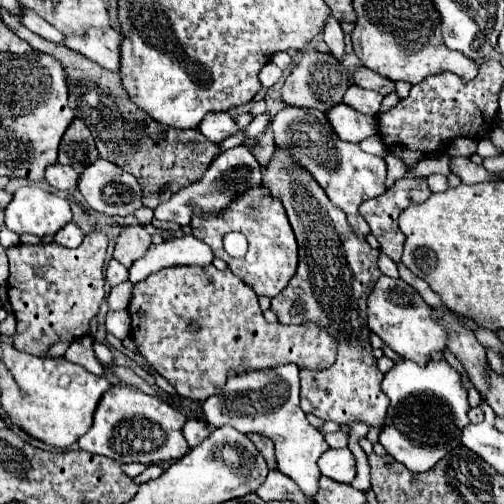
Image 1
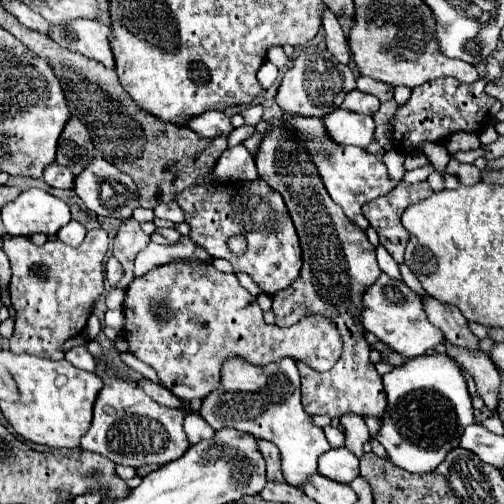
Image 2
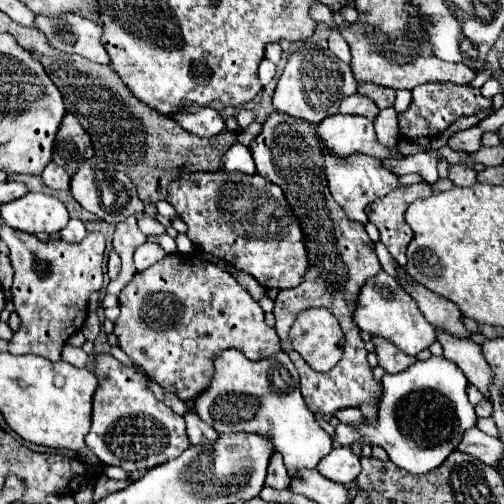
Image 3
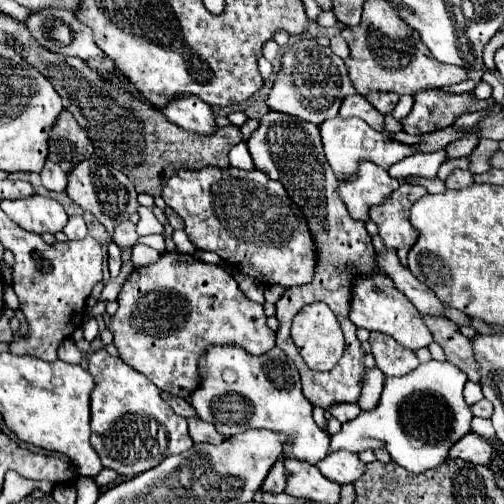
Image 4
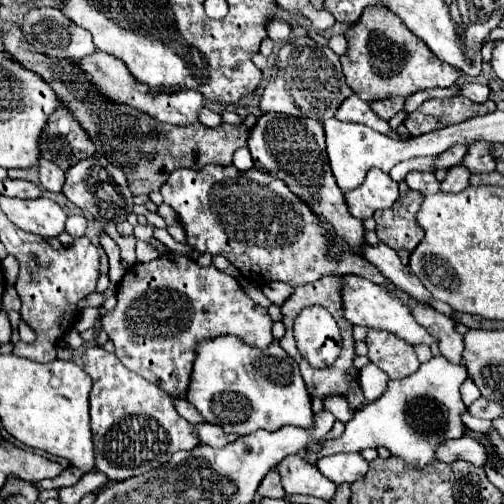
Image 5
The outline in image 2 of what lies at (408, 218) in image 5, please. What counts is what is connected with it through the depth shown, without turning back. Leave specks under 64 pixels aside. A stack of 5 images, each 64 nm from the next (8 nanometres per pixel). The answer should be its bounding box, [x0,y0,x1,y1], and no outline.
[362,182,432,264]

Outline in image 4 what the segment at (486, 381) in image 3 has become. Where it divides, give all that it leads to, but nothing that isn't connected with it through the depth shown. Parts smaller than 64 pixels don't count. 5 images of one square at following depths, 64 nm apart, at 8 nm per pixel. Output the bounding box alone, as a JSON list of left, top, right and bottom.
[424,316,480,384]

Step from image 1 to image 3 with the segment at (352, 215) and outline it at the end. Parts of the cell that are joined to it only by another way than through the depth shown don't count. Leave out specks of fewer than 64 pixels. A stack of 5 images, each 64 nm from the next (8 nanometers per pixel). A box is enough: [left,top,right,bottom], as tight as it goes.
[320,140,398,224]

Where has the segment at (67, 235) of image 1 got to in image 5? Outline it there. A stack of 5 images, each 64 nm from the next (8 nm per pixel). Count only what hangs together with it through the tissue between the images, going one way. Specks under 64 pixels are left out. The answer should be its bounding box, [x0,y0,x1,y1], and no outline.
[66,216,86,238]

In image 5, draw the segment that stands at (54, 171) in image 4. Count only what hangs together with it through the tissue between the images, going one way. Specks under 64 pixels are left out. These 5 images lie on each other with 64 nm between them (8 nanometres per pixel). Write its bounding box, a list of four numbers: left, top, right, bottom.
[38,160,64,192]

